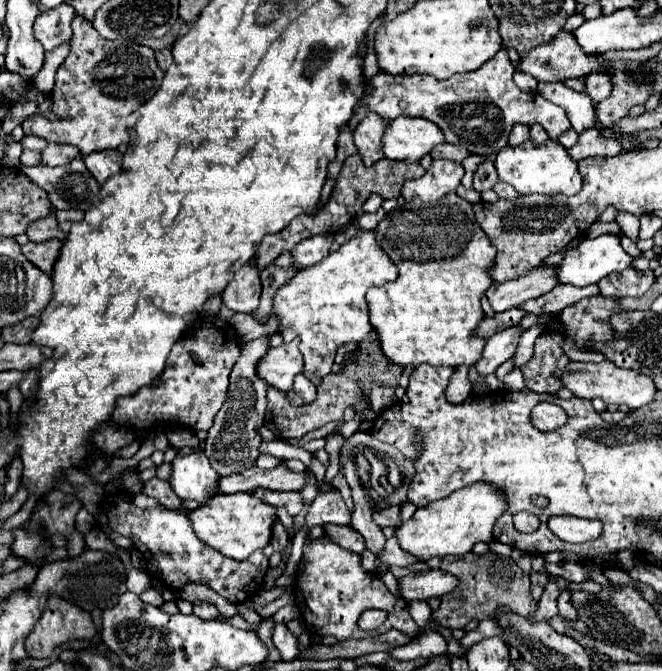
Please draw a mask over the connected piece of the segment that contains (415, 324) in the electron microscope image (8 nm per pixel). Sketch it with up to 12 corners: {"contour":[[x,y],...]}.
{"contour":[[472,204],[378,222],[400,270],[366,294],[398,366],[476,364],[496,248]]}

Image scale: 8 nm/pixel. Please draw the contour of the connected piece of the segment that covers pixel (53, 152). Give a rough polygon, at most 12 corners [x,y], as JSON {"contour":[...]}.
{"contour":[[48,144],[42,152],[44,166],[70,164],[80,150],[68,144]]}

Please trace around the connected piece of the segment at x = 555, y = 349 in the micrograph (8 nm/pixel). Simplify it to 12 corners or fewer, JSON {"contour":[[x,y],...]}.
{"contour":[[560,330],[538,336],[534,356],[520,366],[526,388],[560,390],[570,362],[560,348]]}

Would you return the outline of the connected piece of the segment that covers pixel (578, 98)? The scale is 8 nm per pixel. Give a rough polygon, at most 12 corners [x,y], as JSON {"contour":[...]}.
{"contour":[[564,82],[538,84],[538,92],[566,110],[580,134],[596,126],[588,94]]}

